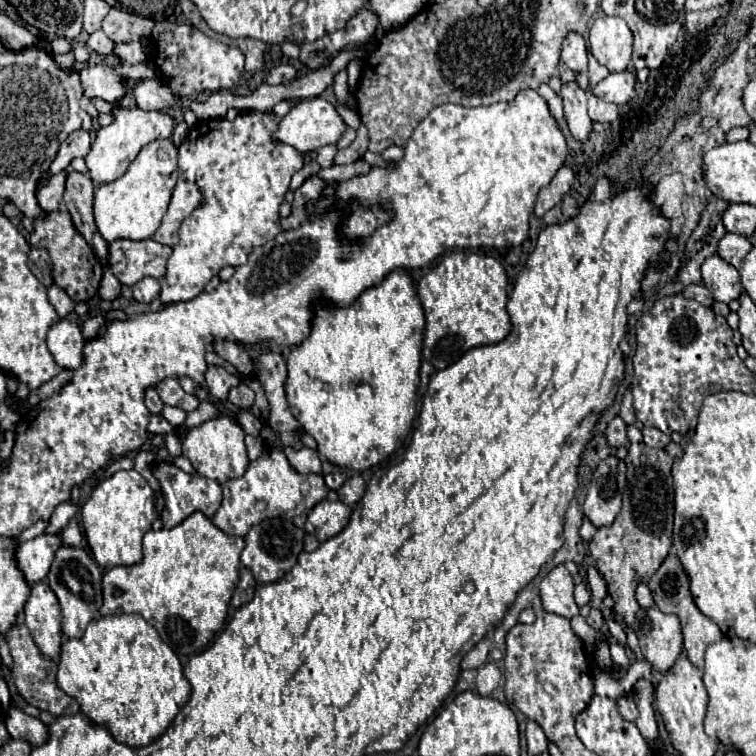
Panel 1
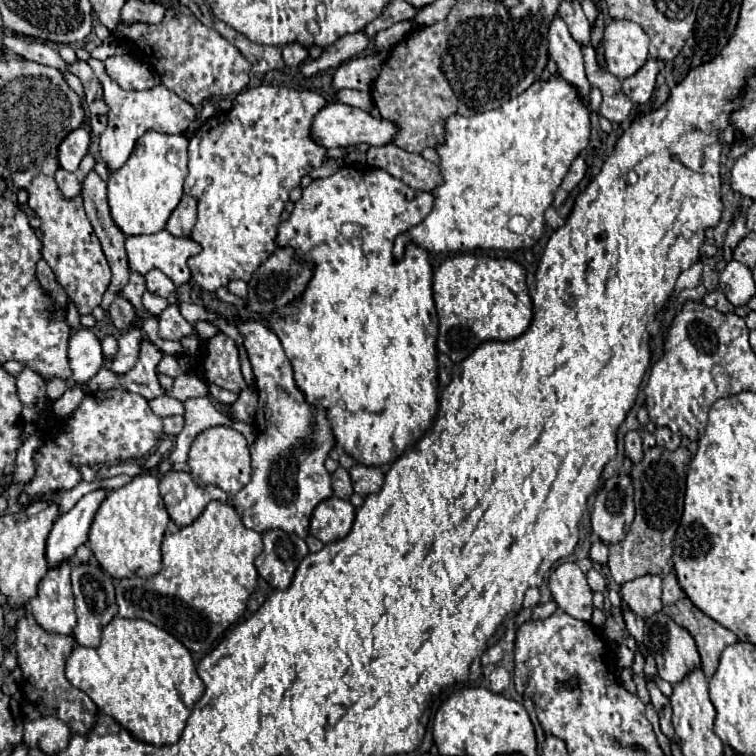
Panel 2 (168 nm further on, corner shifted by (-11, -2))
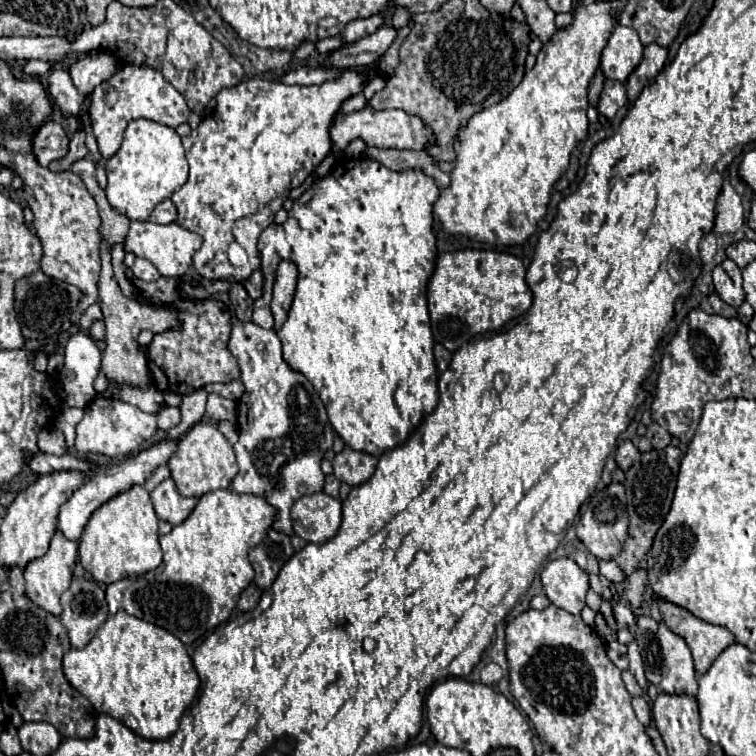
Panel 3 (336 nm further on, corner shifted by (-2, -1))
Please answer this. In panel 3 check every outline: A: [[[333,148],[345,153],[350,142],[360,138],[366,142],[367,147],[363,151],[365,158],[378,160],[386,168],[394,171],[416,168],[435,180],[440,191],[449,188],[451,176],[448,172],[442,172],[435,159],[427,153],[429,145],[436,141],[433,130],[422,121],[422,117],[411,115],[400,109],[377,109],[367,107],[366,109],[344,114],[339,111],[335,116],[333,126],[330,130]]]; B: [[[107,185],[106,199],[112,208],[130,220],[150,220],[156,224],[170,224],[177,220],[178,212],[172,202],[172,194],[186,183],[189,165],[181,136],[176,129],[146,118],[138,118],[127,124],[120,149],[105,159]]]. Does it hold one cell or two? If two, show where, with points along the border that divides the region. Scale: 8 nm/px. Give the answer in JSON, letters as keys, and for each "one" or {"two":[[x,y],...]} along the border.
{"A":{"two":[[367,147],[397,149],[426,151]]},"B":{"two":[[170,198],[166,197],[157,203],[147,215],[147,219]]}}

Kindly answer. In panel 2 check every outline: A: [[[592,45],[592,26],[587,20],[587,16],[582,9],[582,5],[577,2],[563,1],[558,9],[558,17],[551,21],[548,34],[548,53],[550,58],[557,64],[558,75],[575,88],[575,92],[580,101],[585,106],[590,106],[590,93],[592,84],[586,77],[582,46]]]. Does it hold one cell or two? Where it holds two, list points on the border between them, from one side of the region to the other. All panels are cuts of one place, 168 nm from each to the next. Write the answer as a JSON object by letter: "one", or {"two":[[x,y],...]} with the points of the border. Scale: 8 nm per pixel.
{"A":{"two":[[558,15],[566,25],[570,36],[581,46]]}}

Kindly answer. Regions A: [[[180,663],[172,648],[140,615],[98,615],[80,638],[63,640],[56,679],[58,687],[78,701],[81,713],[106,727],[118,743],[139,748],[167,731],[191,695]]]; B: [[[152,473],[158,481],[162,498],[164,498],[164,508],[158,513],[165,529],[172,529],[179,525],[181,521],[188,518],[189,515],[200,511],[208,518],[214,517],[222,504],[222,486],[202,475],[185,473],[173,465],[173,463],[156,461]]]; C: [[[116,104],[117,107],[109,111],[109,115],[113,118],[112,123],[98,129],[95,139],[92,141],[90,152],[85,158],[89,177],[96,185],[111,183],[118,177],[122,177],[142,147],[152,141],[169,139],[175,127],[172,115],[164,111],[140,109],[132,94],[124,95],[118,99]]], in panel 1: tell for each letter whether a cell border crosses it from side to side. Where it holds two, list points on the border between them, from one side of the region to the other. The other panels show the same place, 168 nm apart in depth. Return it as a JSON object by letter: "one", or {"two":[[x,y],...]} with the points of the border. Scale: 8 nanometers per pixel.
{"A":"one","B":"one","C":"one"}

